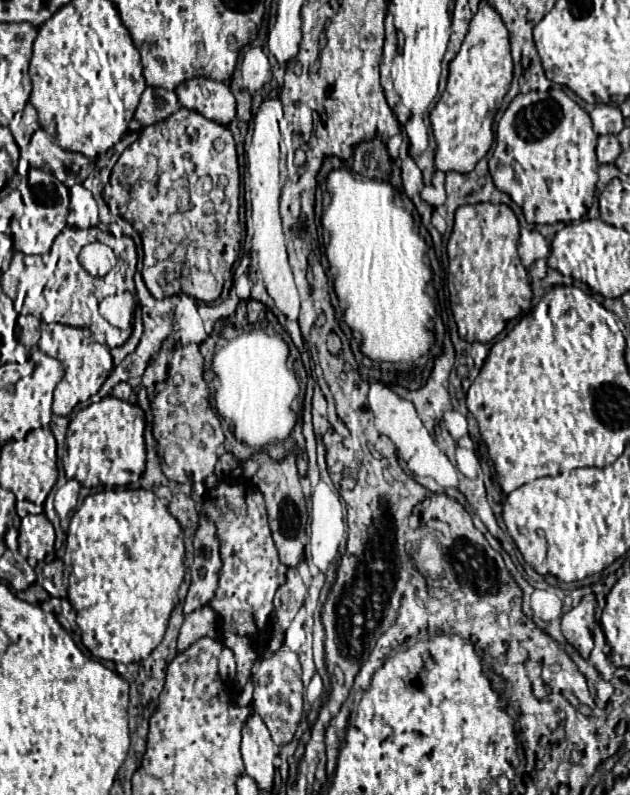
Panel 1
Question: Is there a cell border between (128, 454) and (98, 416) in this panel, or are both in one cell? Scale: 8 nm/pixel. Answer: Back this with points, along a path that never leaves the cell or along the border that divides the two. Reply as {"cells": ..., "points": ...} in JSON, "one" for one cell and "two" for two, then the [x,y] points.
{"cells":"one","points":[[114,437]]}

